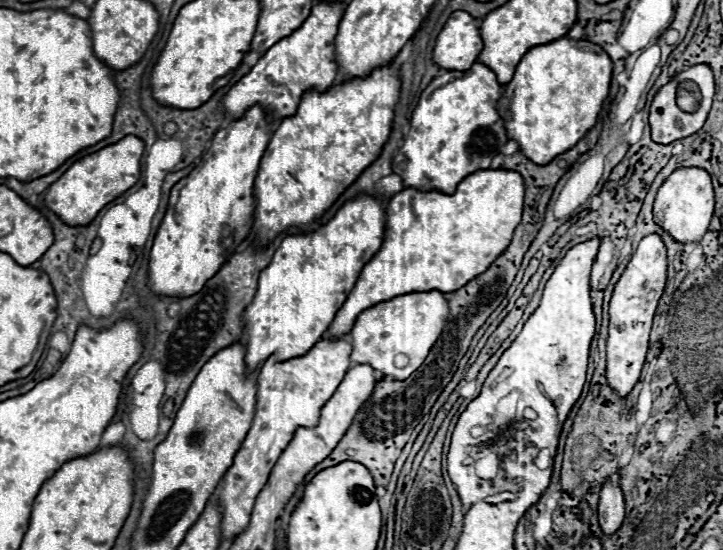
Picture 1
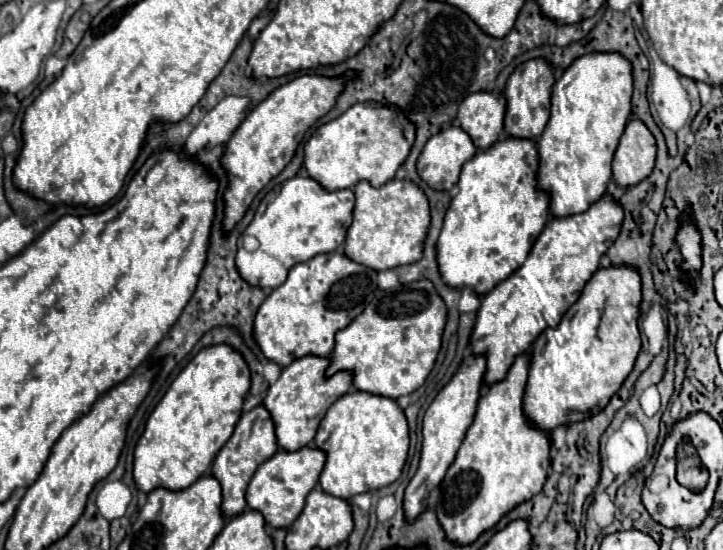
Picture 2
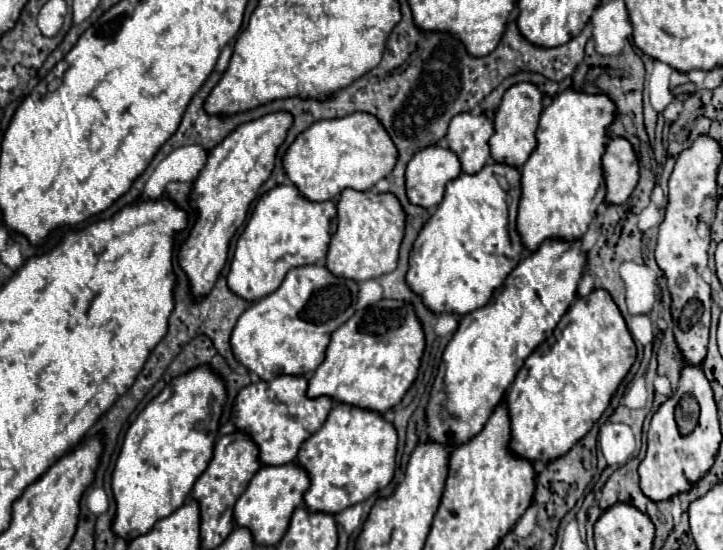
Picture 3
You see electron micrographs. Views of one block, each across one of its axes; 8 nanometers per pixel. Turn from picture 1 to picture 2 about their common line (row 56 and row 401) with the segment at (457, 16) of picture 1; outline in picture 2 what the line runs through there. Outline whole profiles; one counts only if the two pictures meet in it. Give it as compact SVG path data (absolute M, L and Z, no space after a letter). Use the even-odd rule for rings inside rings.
M484 356L466 358L462 368L460 368L460 372L438 392L438 396L434 398L434 402L426 410L424 422L422 422L420 464L418 464L416 474L412 476L412 480L408 482L408 486L404 490L402 510L404 510L404 518L408 522L414 522L428 508L430 492L442 482L446 470L454 462L456 452L458 452L458 448L460 448L460 444L464 440L464 434L470 428L470 424L474 420L474 414L476 414L478 398L480 398L480 392L482 392L484 370L486 370Z

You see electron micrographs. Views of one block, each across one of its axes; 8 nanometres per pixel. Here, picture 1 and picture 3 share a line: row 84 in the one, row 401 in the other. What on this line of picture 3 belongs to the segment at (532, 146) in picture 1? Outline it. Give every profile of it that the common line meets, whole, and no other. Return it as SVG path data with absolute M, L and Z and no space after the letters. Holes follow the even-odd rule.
M594 290L588 300L576 298L558 322L552 338L542 342L532 356L522 364L516 380L506 394L506 406L510 416L510 450L514 456L530 462L550 462L570 452L570 448L590 432L594 422L608 408L610 398L628 374L636 360L636 346L626 328L626 322L606 290Z

